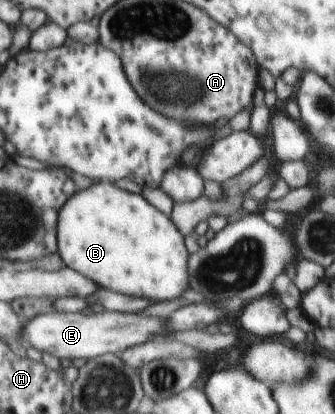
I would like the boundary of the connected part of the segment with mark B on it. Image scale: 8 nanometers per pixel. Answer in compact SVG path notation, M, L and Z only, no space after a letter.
M94 182L64 207L58 219L58 250L66 266L96 281L102 288L152 301L176 301L190 289L190 251L186 237L170 215L148 203L142 194L130 193L113 182Z

